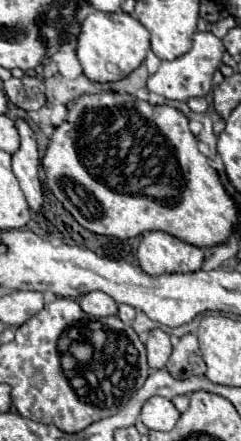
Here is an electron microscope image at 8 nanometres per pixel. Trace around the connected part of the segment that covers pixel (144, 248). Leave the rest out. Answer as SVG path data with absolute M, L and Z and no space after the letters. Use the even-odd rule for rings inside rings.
M149 231L139 243L137 259L141 269L149 275L189 273L201 269L203 249L165 231Z

